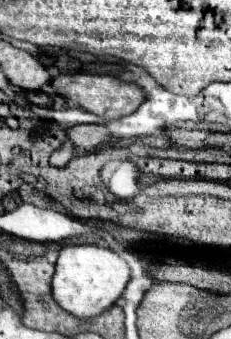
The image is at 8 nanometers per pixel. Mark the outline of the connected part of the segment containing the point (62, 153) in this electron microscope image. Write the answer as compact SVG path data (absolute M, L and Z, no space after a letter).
M62 146L62 148L58 148L58 150L50 156L50 164L56 166L56 168L64 168L72 158L74 158L74 146L70 146L70 148Z

